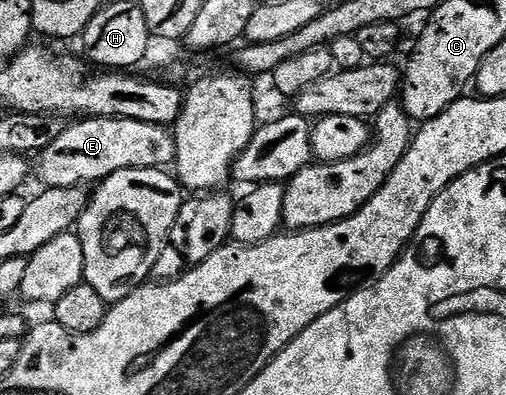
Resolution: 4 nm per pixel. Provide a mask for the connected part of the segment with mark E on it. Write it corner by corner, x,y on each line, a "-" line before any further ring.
81,118
76,122
78,124
70,123
65,127
63,134
59,134
59,138
55,138
55,142
51,142
51,146
42,148
39,153
41,161
35,164
35,176
42,180
45,188
76,188
85,182
81,180
100,182
113,172
121,171
124,168
160,169
162,166
174,163
173,134
166,125
120,118

